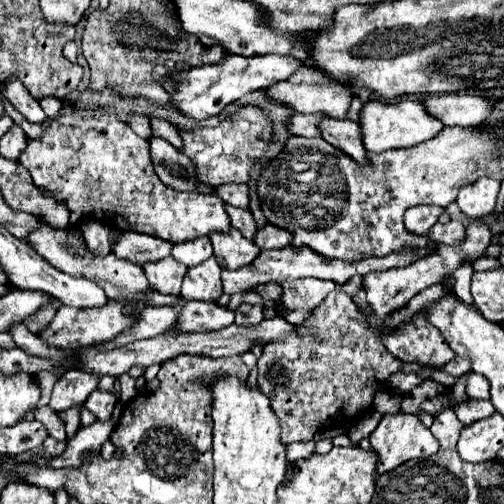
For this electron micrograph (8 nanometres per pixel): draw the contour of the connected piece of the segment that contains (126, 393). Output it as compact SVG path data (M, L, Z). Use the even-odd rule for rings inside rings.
M122 375L120 377L120 401L128 403L132 401L132 397L136 397L136 381L130 375Z

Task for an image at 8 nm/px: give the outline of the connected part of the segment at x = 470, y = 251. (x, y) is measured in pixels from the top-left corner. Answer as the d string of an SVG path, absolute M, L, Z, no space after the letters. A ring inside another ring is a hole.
M474 219L470 221L470 225L466 227L464 239L454 243L454 245L438 245L438 249L424 257L418 259L416 263L408 265L408 267L400 267L400 269L388 269L384 273L368 273L362 281L364 287L368 287L368 303L372 303L374 311L378 315L390 315L396 309L402 309L414 295L418 295L420 291L424 291L426 287L434 285L434 283L444 283L444 279L452 277L456 269L460 269L466 261L476 261L480 259L488 245L492 241L492 229L488 223L484 223L482 219Z

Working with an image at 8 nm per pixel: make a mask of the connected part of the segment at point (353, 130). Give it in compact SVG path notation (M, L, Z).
M324 117L320 123L322 129L322 137L334 145L336 149L344 151L346 155L350 155L352 159L356 159L356 163L360 165L368 165L368 157L366 157L366 147L364 147L364 139L362 139L362 127L356 121L350 119L332 119L332 117Z

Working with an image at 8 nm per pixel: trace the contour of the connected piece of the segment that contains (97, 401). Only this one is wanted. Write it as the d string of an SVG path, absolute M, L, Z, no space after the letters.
M100 389L92 391L92 395L88 395L84 407L96 415L98 421L108 421L112 415L112 407L116 403L116 395L114 393L104 393Z

